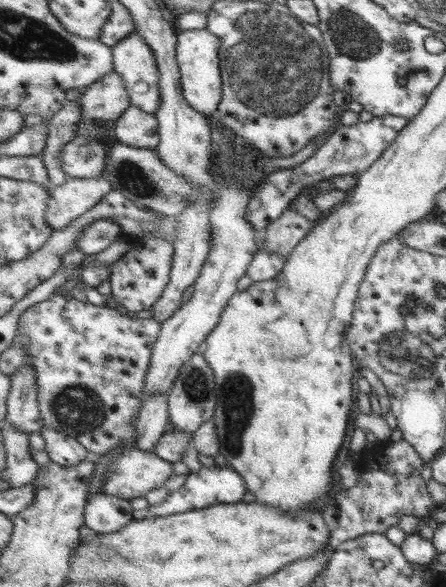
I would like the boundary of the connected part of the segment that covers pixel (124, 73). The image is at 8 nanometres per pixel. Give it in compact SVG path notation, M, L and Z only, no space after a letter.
M138 33L120 41L112 48L115 71L123 78L131 102L155 114L161 104L160 70L152 48Z

